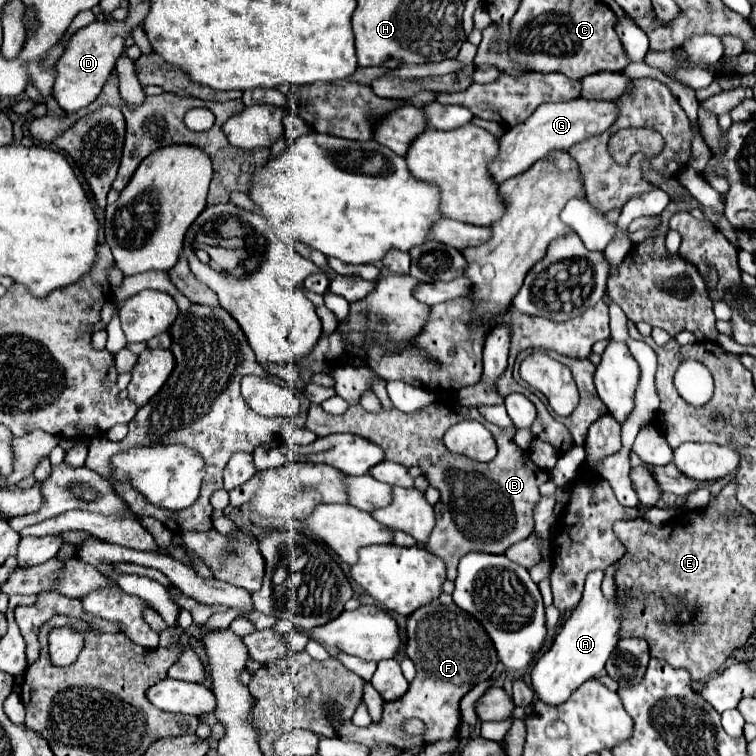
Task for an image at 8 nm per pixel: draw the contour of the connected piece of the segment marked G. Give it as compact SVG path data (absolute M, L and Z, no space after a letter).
M578 97L578 99L572 99L572 101L566 101L566 103L544 103L540 105L534 115L508 129L504 133L504 137L500 139L500 155L490 163L490 173L492 177L502 183L518 173L524 173L530 165L534 165L538 159L546 157L550 151L568 151L572 145L584 141L584 139L590 139L598 133L604 133L606 129L610 129L610 125L616 121L616 103L614 101L592 101L592 99L584 99L584 97Z

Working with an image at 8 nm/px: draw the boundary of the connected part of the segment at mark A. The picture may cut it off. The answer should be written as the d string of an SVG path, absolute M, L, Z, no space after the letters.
M592 571L586 577L586 587L578 607L570 613L566 623L562 625L560 633L554 637L552 647L540 655L532 669L532 687L540 701L548 705L564 703L574 689L578 689L584 681L598 677L616 649L620 641L620 621L622 621L622 607L620 601L624 593L616 593L614 599L606 599L600 585L604 579L604 571Z

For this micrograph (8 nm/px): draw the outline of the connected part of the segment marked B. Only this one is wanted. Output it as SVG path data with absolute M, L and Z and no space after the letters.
M442 401L412 415L398 409L382 409L378 415L372 415L366 413L362 405L352 405L342 415L330 415L320 405L312 403L304 425L318 437L330 433L354 433L366 437L384 449L386 459L402 463L404 467L422 467L430 485L440 491L440 501L434 505L436 527L426 547L430 553L444 559L450 581L456 579L458 561L466 553L504 553L508 547L526 539L534 531L532 515L536 503L540 501L538 483L542 479L542 471L538 471L540 467L536 467L530 461L528 453L514 443L514 427L502 429L492 425L492 433L498 443L498 455L486 465L478 461L468 461L468 457L448 451L442 435L458 421L460 419L454 407Z

